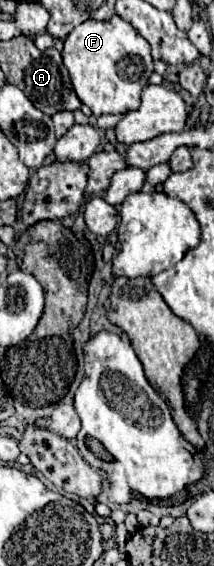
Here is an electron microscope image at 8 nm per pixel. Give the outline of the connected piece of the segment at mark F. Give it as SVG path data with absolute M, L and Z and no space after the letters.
M120 16L110 20L86 20L64 40L64 66L70 72L74 92L98 118L102 114L126 114L138 108L140 90L154 72L146 38Z

